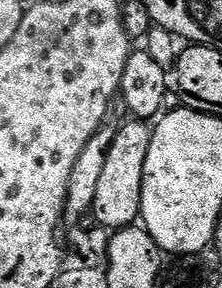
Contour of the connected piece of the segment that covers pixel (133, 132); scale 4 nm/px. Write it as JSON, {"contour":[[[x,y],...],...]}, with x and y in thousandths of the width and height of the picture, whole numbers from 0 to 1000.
{"contour":[[[577,417],[550,441],[523,448],[518,483],[491,514],[491,542],[473,542],[473,583],[437,635],[437,681],[419,681],[410,743],[428,771],[486,806],[554,799],[568,785],[604,785],[635,757],[635,653],[653,611],[653,542],[671,542],[685,441],[658,420]]]}

